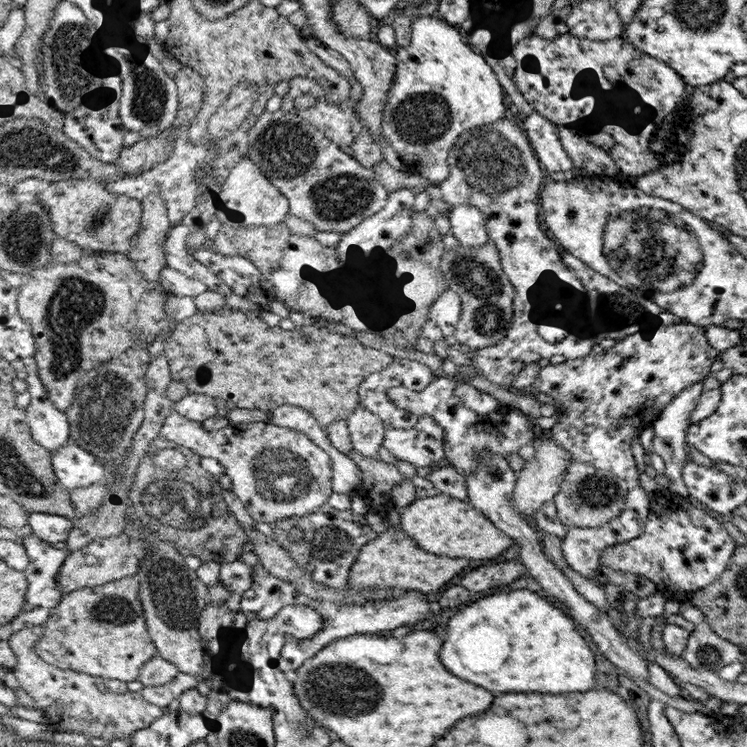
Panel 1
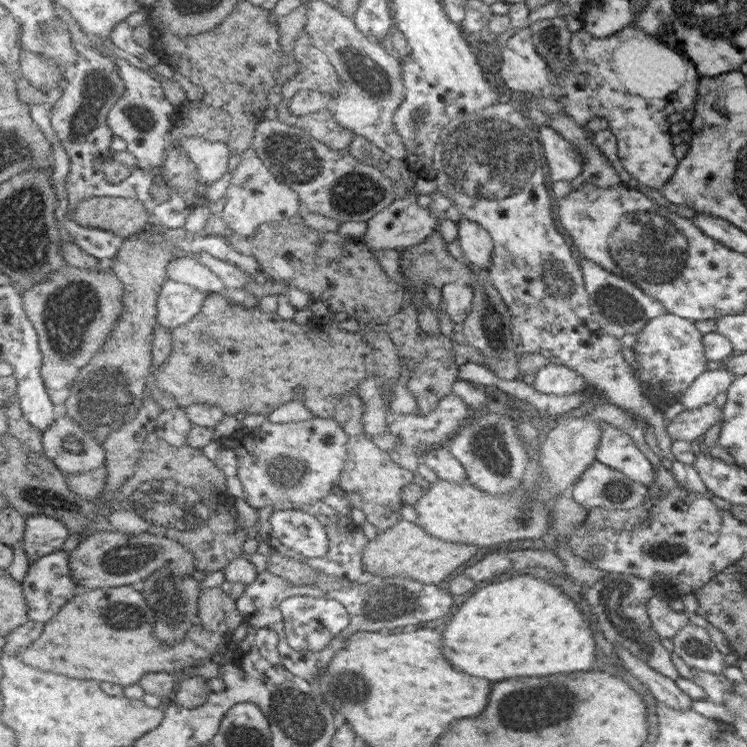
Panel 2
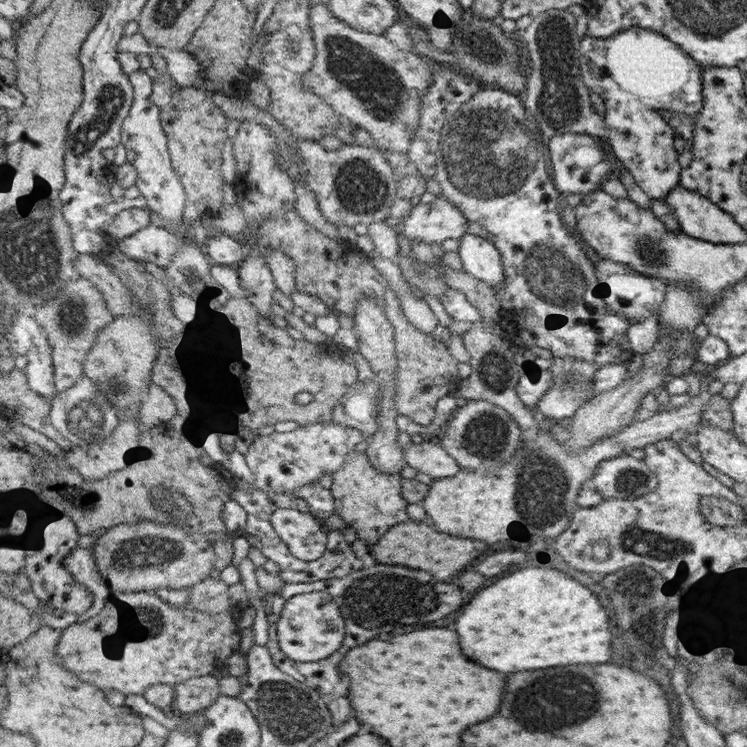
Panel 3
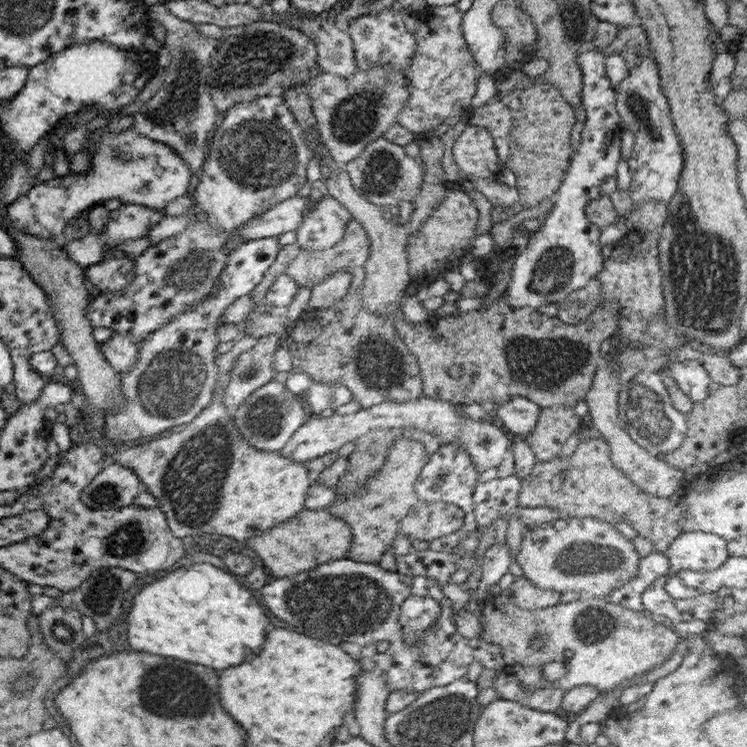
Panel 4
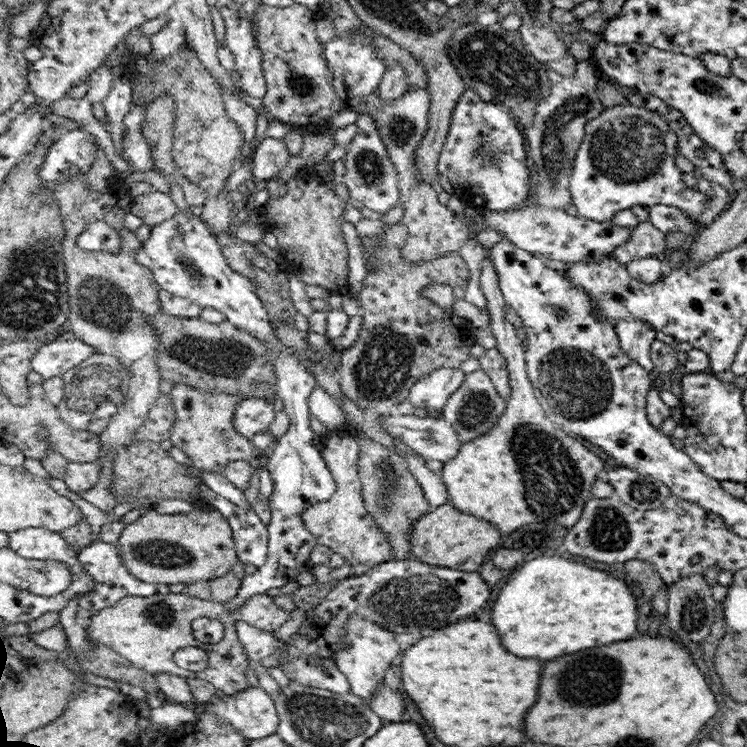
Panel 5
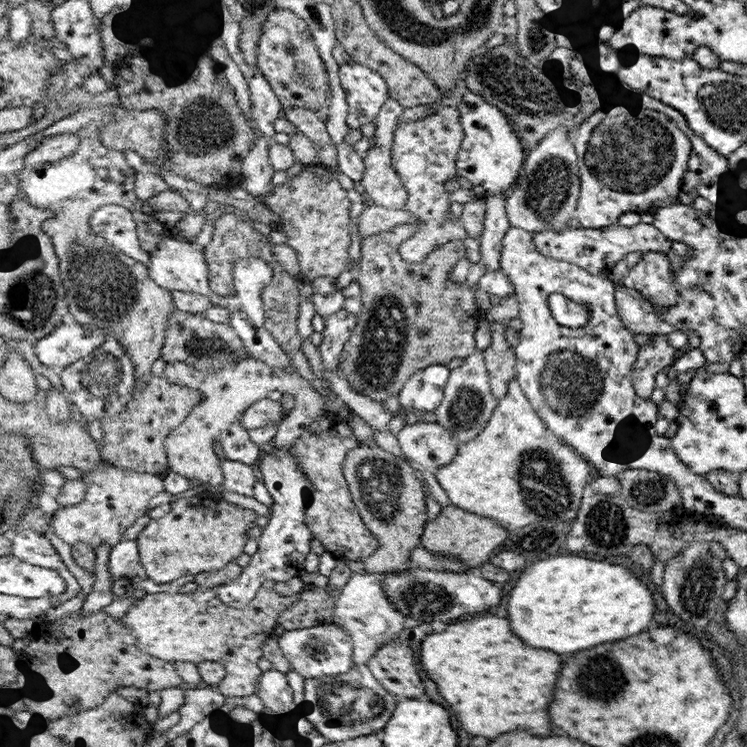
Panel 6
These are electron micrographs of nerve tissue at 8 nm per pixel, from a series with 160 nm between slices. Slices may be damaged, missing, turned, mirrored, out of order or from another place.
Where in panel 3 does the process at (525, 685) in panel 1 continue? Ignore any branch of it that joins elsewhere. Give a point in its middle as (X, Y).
(534, 619)

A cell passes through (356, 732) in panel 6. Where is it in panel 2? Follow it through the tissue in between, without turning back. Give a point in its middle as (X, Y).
(302, 722)

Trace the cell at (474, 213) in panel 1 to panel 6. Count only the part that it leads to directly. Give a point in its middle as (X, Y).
(581, 381)

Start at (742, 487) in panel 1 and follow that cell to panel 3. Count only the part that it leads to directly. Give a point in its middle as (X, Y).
(721, 449)

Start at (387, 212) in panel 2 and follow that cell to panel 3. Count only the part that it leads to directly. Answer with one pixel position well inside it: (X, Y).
(438, 221)

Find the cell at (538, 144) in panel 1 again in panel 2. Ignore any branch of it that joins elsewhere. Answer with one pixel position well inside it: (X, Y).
(566, 165)

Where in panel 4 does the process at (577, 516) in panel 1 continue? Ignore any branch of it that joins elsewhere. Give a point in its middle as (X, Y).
(114, 488)

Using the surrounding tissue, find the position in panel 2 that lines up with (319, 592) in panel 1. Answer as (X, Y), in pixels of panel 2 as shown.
(319, 590)

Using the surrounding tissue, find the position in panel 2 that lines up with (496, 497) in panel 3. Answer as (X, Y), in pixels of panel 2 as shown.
(495, 496)

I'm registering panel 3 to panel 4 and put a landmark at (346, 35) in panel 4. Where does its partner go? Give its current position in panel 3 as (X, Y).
(394, 20)

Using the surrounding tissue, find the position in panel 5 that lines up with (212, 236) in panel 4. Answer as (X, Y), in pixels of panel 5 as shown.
(540, 239)

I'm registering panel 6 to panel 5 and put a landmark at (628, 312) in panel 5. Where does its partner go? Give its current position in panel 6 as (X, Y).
(626, 310)

